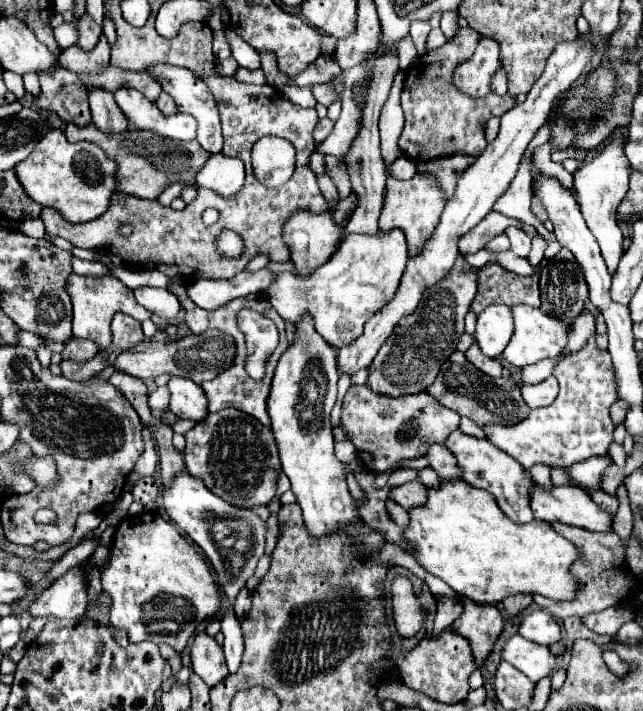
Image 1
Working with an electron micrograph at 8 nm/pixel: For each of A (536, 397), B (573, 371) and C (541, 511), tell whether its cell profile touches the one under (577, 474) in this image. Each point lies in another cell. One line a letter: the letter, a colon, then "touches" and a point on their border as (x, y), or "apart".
A: apart
B: touches (585, 459)
C: touches (581, 488)

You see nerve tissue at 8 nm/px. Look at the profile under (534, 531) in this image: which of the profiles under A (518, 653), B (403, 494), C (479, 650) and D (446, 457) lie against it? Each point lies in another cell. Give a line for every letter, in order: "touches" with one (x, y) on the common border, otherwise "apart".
A: apart
B: touches (420, 504)
C: touches (478, 602)
D: touches (450, 478)

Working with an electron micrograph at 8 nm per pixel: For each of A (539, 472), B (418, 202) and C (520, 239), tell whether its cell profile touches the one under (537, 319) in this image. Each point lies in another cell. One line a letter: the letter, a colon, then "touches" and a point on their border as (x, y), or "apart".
A: apart
B: apart
C: apart

